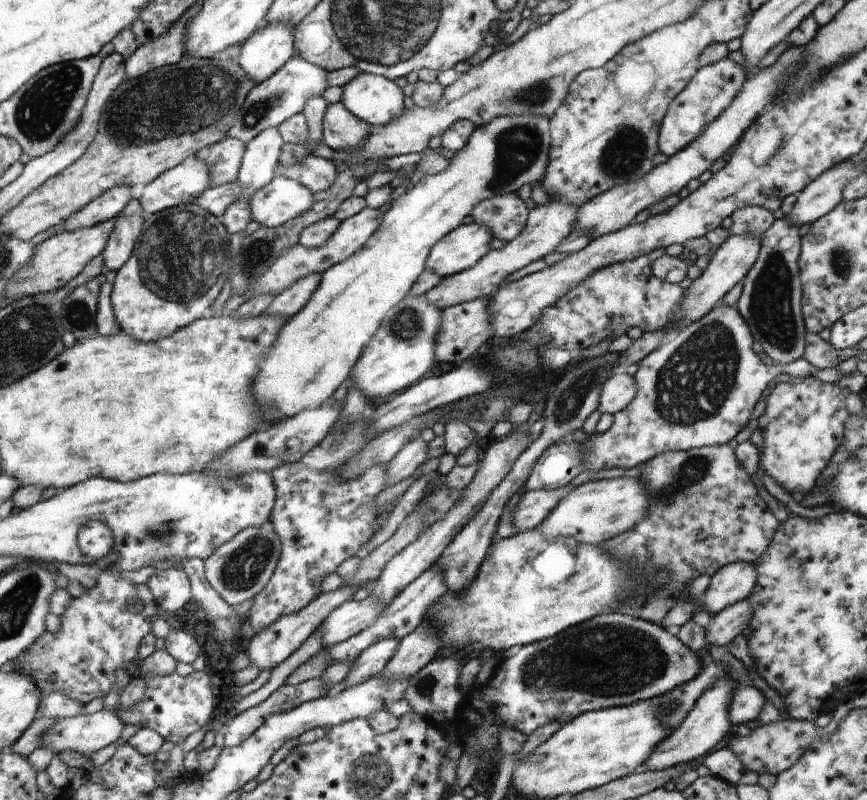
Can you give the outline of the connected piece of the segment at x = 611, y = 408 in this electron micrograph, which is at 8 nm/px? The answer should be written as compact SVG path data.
M622 370L615 371L602 383L597 409L602 414L615 415L631 403L636 393L635 377Z

